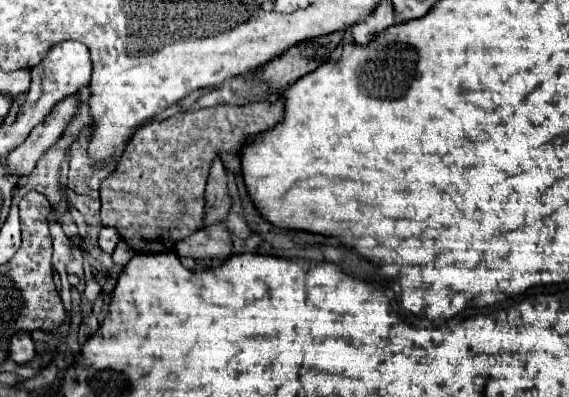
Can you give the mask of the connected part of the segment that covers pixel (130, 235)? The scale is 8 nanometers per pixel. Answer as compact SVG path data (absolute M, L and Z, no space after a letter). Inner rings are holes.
M280 94L276 102L250 102L244 106L218 104L214 108L202 108L194 112L180 112L160 122L150 122L138 128L126 146L116 170L100 184L102 210L100 218L106 228L114 228L120 238L138 254L160 254L174 250L176 242L196 234L204 226L204 188L212 162L222 152L242 150L258 134L274 128L284 118L284 96ZM150 242L166 242L170 246L148 246Z

